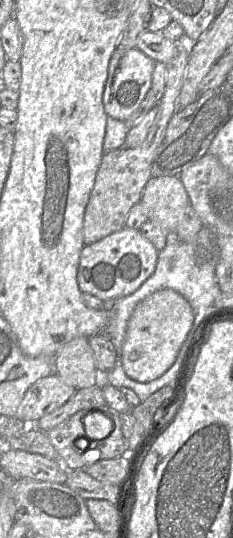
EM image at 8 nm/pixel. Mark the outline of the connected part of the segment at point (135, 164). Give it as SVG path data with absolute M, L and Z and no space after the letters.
M184 34L179 41L174 43L177 53L167 63L165 92L156 104L159 105L159 111L146 139L137 147L123 146L103 154L84 214L83 241L85 245L97 242L125 227L130 209L140 201L143 189L152 177L151 166L156 150L164 138L170 119L178 110L178 98L194 42Z

